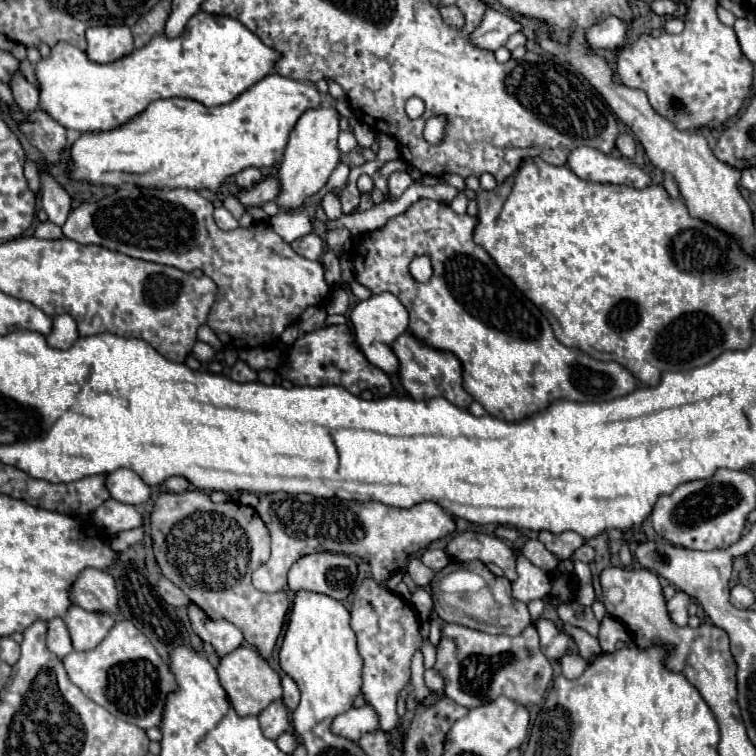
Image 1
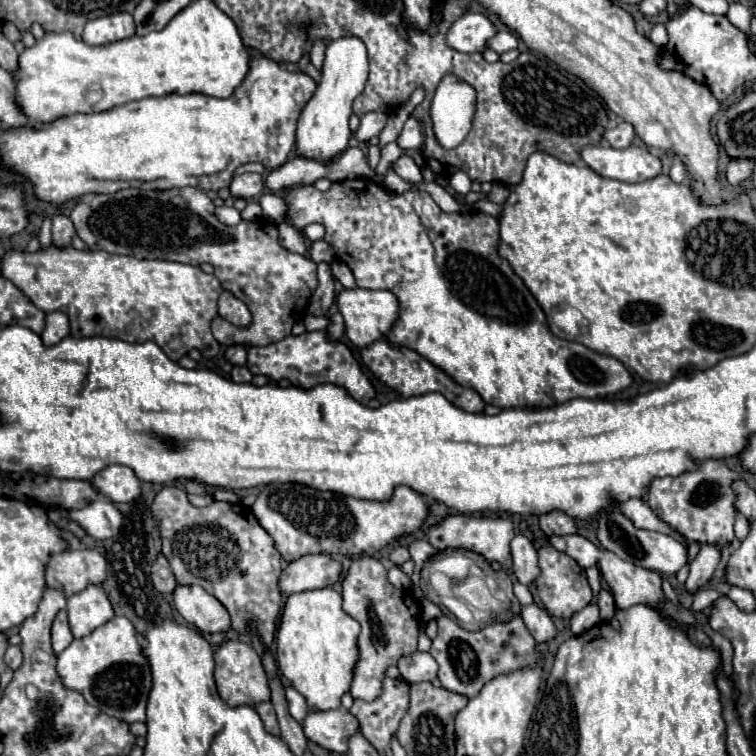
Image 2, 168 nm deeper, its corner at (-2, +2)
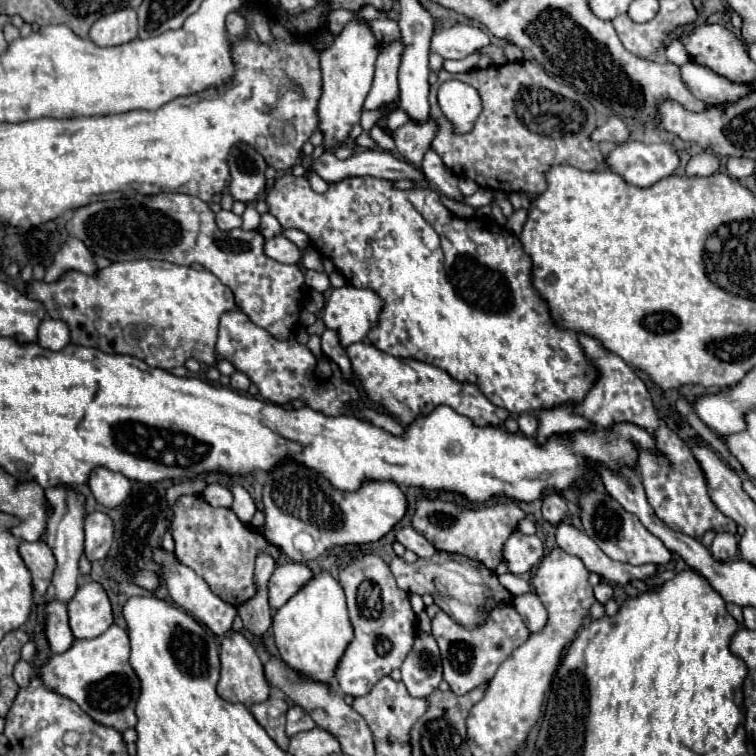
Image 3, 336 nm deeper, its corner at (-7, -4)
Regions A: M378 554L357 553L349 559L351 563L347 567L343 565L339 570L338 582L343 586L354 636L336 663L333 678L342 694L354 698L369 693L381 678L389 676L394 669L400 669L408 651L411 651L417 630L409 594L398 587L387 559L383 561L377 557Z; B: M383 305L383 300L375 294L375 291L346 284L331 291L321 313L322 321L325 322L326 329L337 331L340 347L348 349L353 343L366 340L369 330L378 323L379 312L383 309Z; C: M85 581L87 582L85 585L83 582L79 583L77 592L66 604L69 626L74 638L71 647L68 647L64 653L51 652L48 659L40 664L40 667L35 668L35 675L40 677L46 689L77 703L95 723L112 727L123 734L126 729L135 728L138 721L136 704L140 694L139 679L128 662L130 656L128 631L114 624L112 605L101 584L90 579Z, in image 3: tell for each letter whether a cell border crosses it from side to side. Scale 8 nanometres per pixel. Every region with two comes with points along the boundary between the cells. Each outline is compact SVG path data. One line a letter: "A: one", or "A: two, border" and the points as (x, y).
A: one
B: one
C: two, border (114, 624), (111, 624), (92, 638), (74, 638)

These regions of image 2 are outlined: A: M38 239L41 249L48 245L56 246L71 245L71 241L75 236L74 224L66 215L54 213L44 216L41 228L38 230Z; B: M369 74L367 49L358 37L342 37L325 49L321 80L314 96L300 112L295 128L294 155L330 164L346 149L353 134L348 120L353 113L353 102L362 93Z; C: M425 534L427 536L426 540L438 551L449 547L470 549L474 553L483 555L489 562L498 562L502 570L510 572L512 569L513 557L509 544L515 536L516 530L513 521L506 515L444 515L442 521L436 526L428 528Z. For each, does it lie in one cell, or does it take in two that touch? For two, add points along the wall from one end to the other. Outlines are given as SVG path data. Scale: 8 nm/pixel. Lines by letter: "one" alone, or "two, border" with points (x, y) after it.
A: two, border (50, 215), (51, 241), (53, 243)
B: one
C: one

